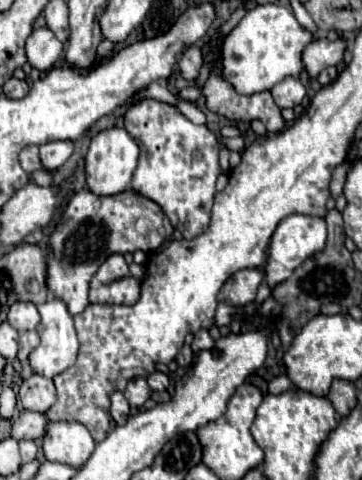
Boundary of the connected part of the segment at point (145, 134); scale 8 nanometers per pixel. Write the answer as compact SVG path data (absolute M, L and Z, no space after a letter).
M145 98L145 100L133 104L125 112L123 126L141 146L139 168L135 170L133 182L131 182L133 190L137 190L139 194L157 202L163 208L163 212L167 214L167 218L171 220L173 228L179 230L187 240L203 234L209 226L211 206L213 206L213 198L215 198L215 182L217 182L217 176L221 174L217 136L207 126L197 126L191 120L187 120L179 108L157 102L153 98Z

